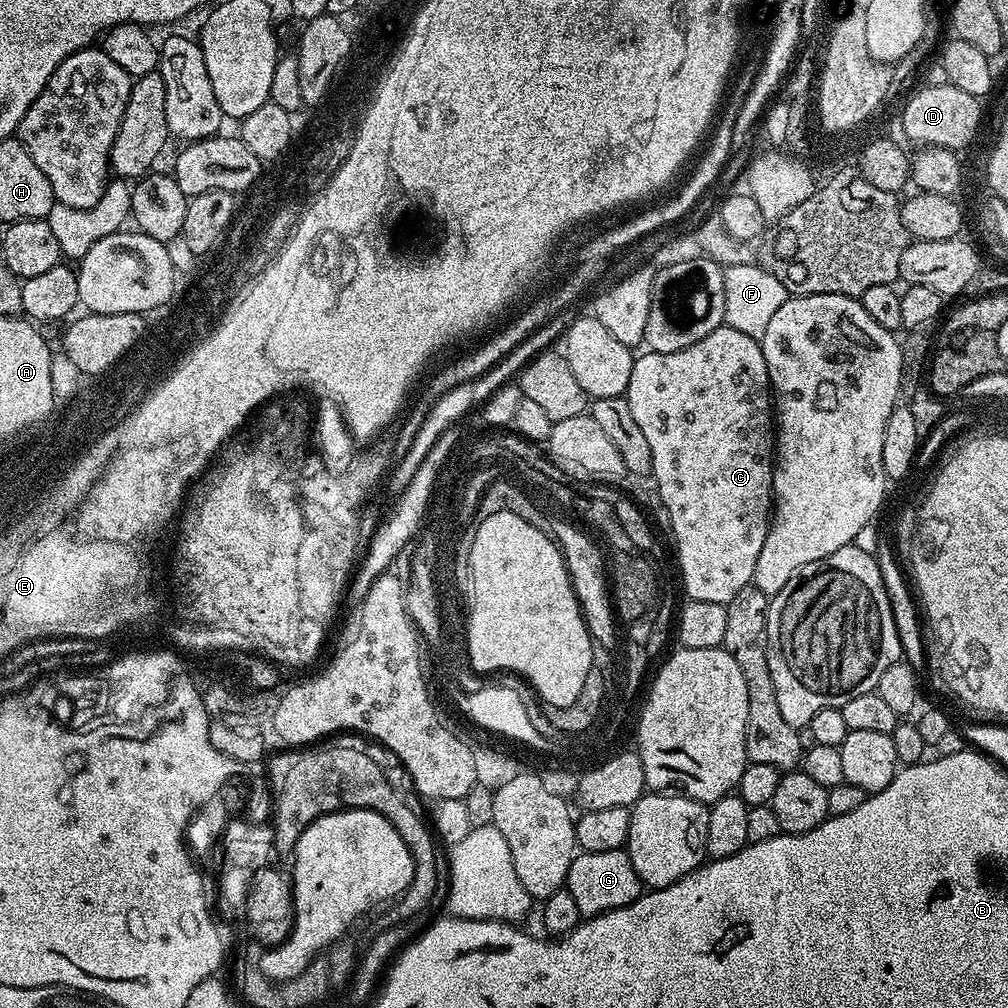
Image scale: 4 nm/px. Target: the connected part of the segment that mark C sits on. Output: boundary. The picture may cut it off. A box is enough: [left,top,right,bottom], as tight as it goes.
[626,326,774,605]

